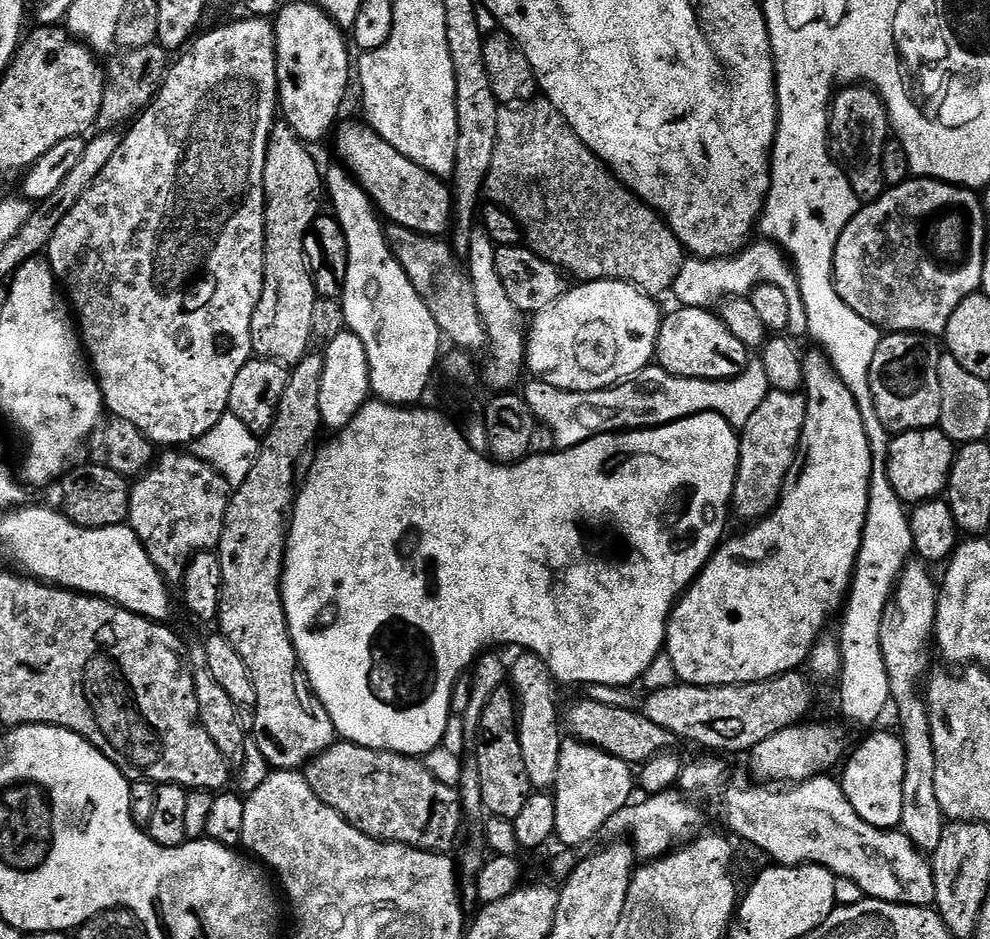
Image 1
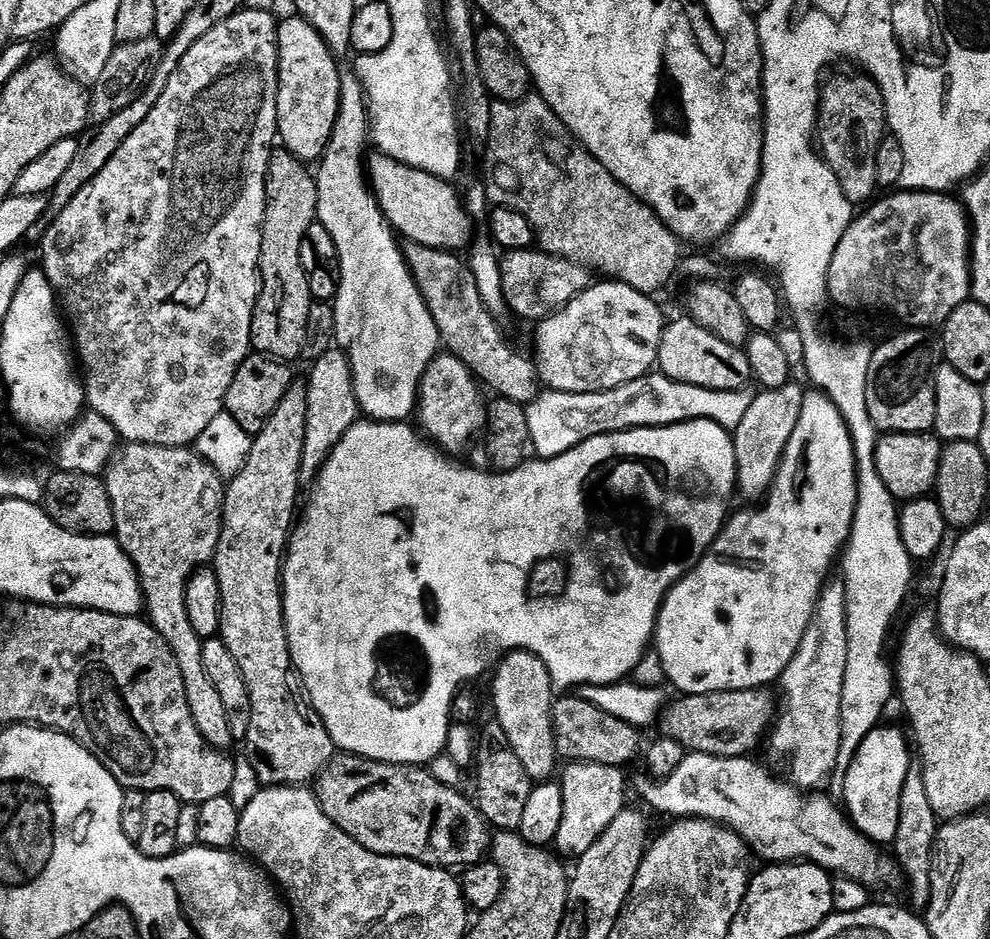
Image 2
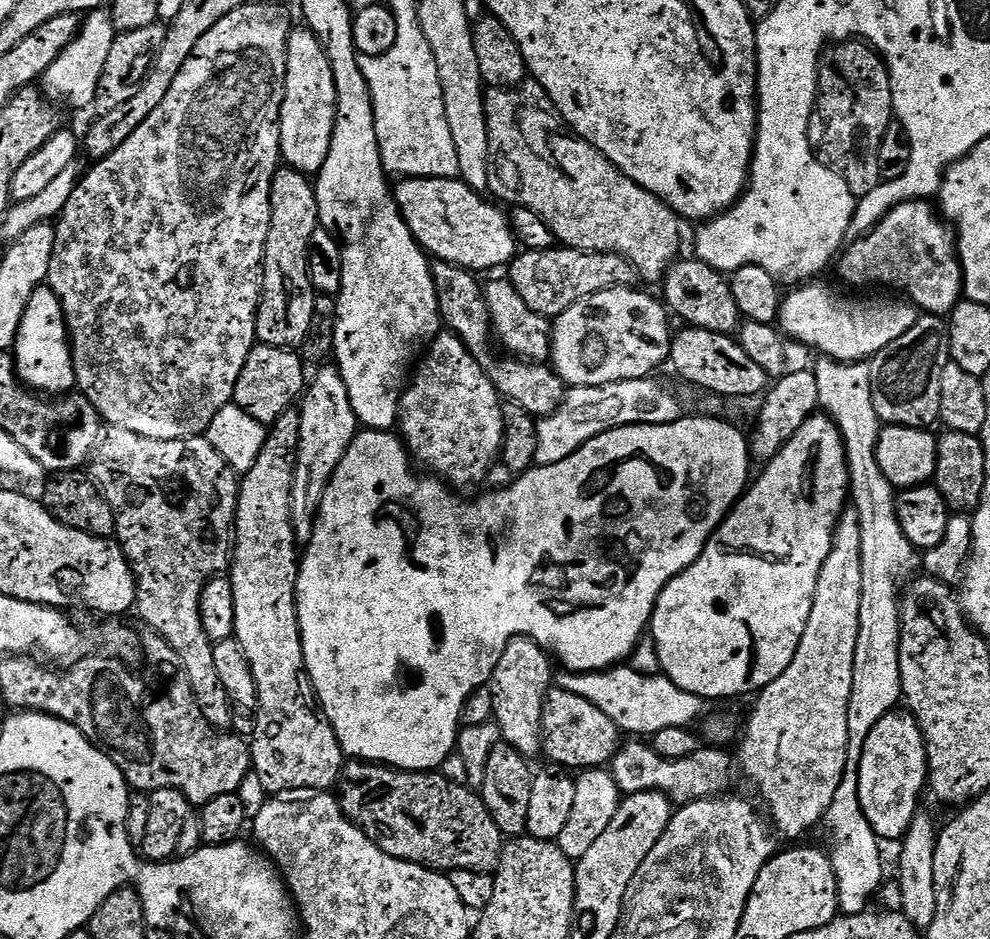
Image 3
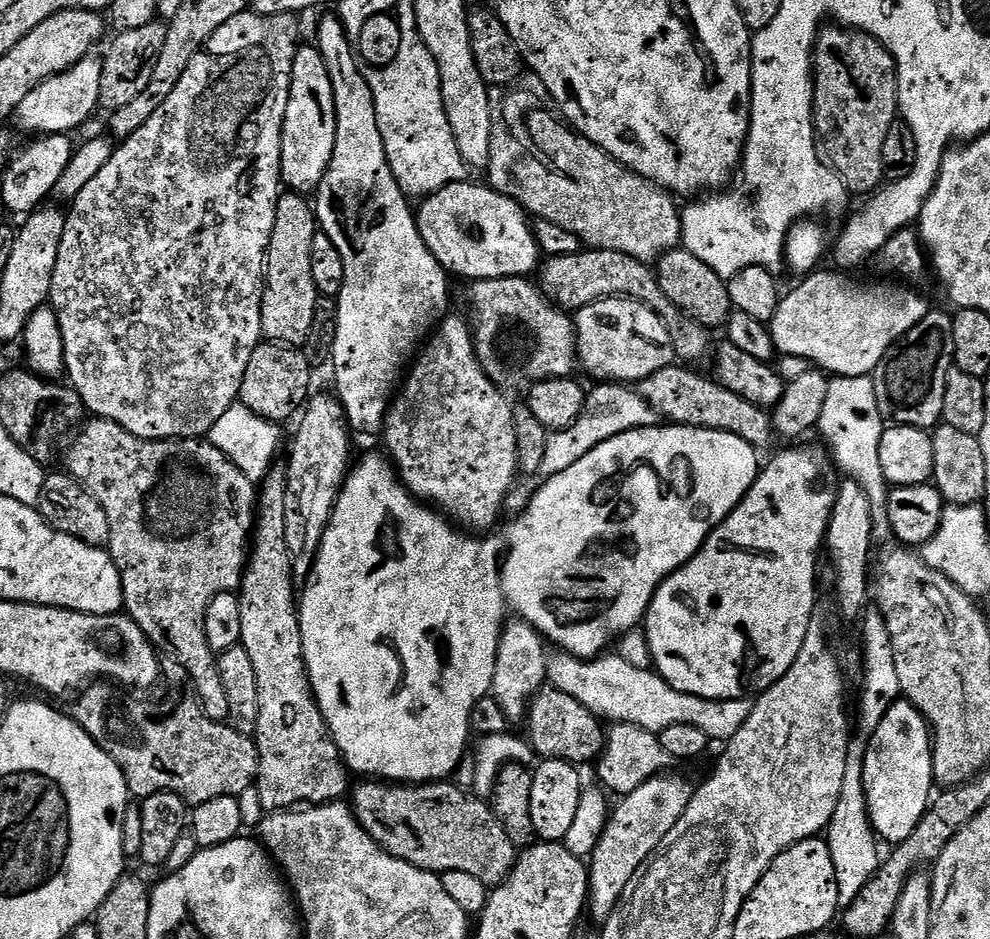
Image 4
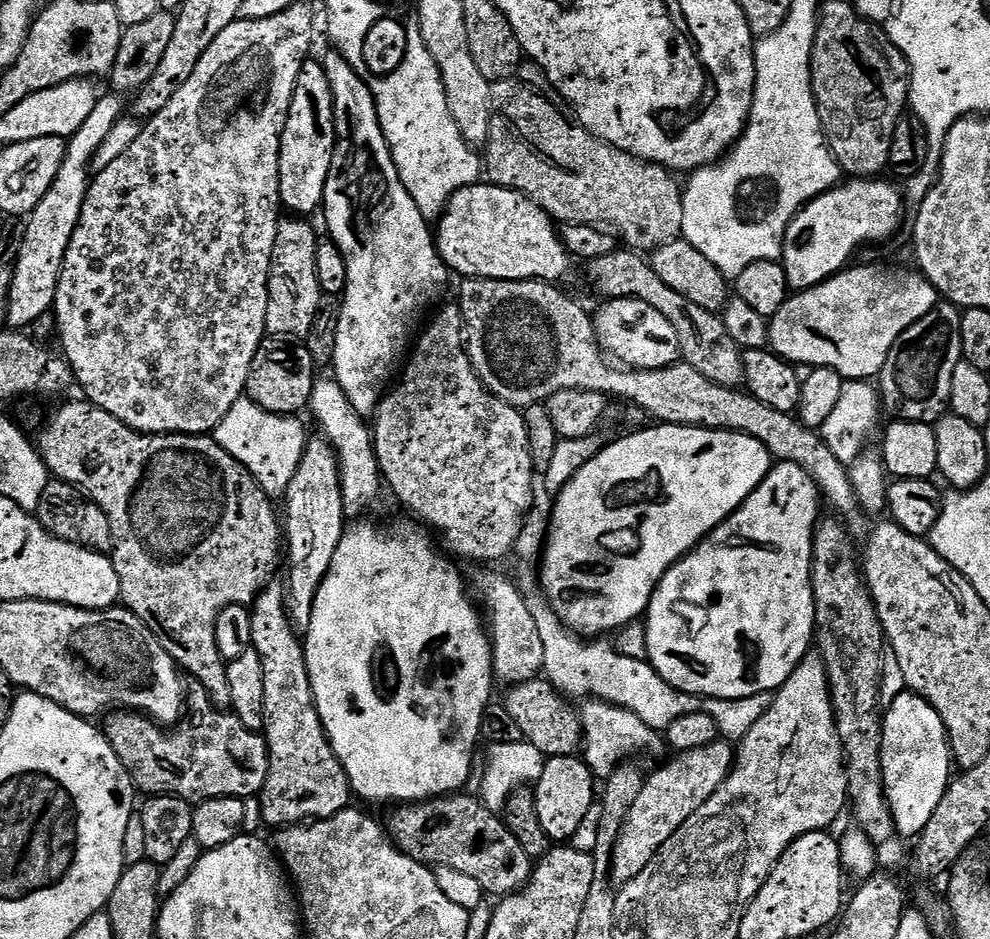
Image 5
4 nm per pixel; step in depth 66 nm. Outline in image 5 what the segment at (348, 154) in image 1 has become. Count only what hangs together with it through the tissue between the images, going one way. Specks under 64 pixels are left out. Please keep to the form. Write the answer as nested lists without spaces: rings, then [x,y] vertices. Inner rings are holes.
[[[491,182],[471,184],[469,188],[463,188],[453,194],[451,199],[448,200],[448,204],[444,208],[442,215],[439,217],[438,223],[440,223],[440,229],[437,227],[434,232],[436,251],[439,252],[441,260],[448,265],[455,275],[457,272],[460,278],[471,278],[473,280],[543,280],[545,282],[560,282],[560,279],[568,272],[570,257],[568,251],[564,248],[564,244],[560,241],[558,228],[552,217],[547,212],[543,212],[529,196],[515,192],[513,188],[499,188],[497,184]]]

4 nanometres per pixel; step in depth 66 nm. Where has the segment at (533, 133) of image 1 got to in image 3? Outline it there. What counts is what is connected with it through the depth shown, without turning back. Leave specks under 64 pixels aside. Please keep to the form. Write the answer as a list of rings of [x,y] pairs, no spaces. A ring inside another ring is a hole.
[[[535,82],[529,86],[531,88],[528,93],[499,89],[485,91],[485,118],[488,120],[490,158],[488,186],[491,195],[496,195],[497,201],[505,200],[500,201],[505,205],[519,205],[526,210],[534,210],[534,214],[538,214],[538,218],[542,218],[542,222],[550,226],[550,230],[563,247],[583,252],[618,254],[635,266],[637,277],[641,281],[663,281],[668,275],[669,268],[681,255],[681,217],[673,212],[670,205],[662,203],[654,194],[638,186],[638,182],[626,178],[626,174],[622,174],[622,170],[614,167],[593,144],[581,140],[571,131],[558,130],[555,125],[558,125],[556,119],[558,113],[546,90]],[[520,105],[527,105],[533,109],[524,114],[528,119],[524,124],[524,130],[519,124],[520,112],[516,109]]]

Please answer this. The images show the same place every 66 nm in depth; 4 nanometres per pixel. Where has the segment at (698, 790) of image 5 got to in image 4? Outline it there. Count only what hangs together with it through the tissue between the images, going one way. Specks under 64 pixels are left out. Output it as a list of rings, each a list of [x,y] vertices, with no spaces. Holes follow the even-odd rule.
[[[661,774],[655,780],[648,780],[642,786],[638,786],[638,790],[634,790],[630,795],[623,797],[617,808],[615,805],[608,826],[604,829],[598,846],[592,852],[588,870],[590,916],[592,912],[593,918],[600,920],[599,922],[607,921],[608,917],[619,908],[621,900],[624,899],[633,881],[637,879],[638,873],[651,861],[657,849],[667,841],[668,836],[674,830],[674,826],[682,818],[688,803],[692,801],[693,785],[688,785],[686,781],[679,780],[676,776],[668,775]]]

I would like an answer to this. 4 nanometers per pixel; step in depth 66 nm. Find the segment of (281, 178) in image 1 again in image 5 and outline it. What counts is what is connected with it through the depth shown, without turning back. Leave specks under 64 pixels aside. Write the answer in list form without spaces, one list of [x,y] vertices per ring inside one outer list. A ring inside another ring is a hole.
[[[284,218],[276,227],[276,241],[272,251],[272,269],[268,275],[268,305],[265,333],[269,337],[289,342],[304,342],[312,335],[316,316],[322,305],[316,269],[318,235],[304,218]]]

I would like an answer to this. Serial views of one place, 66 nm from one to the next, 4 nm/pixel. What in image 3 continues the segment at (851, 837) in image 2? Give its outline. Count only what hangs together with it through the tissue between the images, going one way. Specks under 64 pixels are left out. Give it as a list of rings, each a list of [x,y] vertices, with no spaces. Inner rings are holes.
[[[625,743],[617,752],[610,765],[614,782],[620,787],[621,793],[663,792],[673,805],[693,804],[695,800],[706,800],[721,795],[724,783],[728,780],[728,756],[723,747],[700,746],[694,754],[677,760],[664,760],[651,743]]]

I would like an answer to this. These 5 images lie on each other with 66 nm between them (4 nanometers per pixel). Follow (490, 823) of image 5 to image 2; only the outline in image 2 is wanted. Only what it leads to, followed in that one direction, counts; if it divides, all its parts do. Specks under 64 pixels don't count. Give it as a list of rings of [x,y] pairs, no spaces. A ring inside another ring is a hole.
[[[336,754],[320,773],[319,784],[318,795],[328,816],[372,852],[380,852],[383,856],[406,856],[423,864],[433,864],[436,868],[456,870],[456,867],[481,863],[489,851],[490,825],[479,807],[471,799],[468,801],[460,788],[438,782],[427,767]]]

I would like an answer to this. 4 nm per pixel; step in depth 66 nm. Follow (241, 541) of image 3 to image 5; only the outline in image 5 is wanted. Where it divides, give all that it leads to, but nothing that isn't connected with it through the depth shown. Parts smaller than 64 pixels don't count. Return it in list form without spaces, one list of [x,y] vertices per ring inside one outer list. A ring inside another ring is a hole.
[[[269,582],[265,588],[260,589],[259,596],[256,597],[251,605],[252,613],[252,648],[258,654],[258,658],[262,658],[262,675],[266,681],[266,714],[264,715],[264,731],[262,733],[265,742],[268,744],[268,777],[264,783],[264,789],[260,791],[258,803],[260,803],[260,816],[266,823],[272,827],[272,830],[283,830],[289,826],[300,826],[305,822],[315,822],[318,820],[328,820],[331,816],[338,814],[343,808],[349,807],[350,801],[353,799],[354,793],[348,786],[348,776],[344,773],[344,767],[340,765],[340,760],[332,750],[332,744],[328,740],[328,735],[324,733],[324,727],[320,721],[320,715],[316,709],[316,699],[312,693],[312,683],[308,677],[308,667],[306,666],[306,658],[304,657],[303,643],[298,639],[297,629],[293,628],[290,618],[288,617],[288,609],[284,606],[284,589],[283,583]]]

